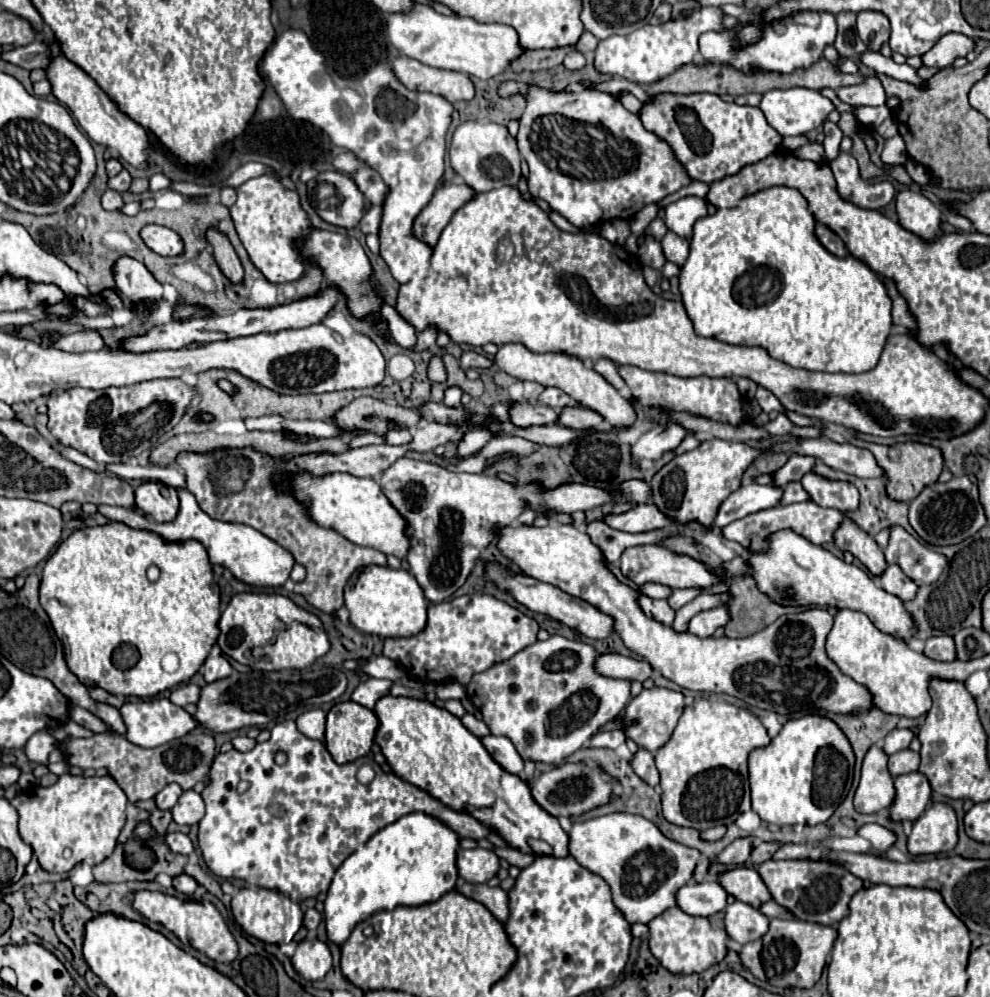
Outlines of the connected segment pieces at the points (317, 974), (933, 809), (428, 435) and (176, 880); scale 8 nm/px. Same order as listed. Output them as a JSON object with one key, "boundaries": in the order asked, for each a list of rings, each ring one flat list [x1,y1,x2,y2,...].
{"boundaries":[[[305,939,297,945,291,963,295,971,301,973,305,979,317,981,323,979,331,969,331,951,319,939]],[[931,803,913,823,907,847,911,855,949,853,959,841,959,821,947,803]],[[423,423,419,427,413,429,413,441,401,447,393,447,393,445,367,445,367,447,359,447,359,449,349,449,343,453,331,453,331,451,317,451,317,453,305,453,305,455,295,455,289,459,275,459,267,453,261,453,253,447,243,447,243,449,215,449,215,451,207,451,207,453,193,453,193,451,183,451,177,455,175,463,177,467,183,469,185,477,187,477,187,491,193,493,193,497,197,499,199,507,213,519,219,521,229,521,229,523,243,523,249,525,257,531,261,531,265,537,273,539,275,543,279,543,281,547,287,547,287,551,291,551,291,555,295,557,295,561,299,565,303,565,307,571,305,580,296,583,294,592,303,595,313,607,325,611,325,613,333,613,339,607,343,607,343,587,347,583,347,579,351,577,351,573,359,567,365,565,385,565,387,557,371,547,359,547,355,543,351,543,349,539,343,539,343,535,339,535,335,529,325,529,321,525,317,525,311,515,309,515,309,503,295,499,293,493,287,491,287,483,291,479,291,475,297,473,311,473,315,477,325,477,331,473,349,473,355,477,369,477,369,479,379,479,379,471,385,471,387,467,391,467,391,463,395,463,399,457,405,457,409,451,417,451,417,453,427,453,433,451,437,445,449,445,461,439,461,429,457,425,439,425,439,423]],[[177,875,173,877,173,887,179,891,179,893,187,893,187,895,193,895,193,891,197,889,197,881,189,875]]]}

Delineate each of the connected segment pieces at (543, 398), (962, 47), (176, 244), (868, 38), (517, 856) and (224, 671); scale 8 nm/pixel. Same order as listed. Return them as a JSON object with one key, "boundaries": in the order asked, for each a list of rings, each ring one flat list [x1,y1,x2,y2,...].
{"boundaries":[[[547,387,547,389,539,395,539,401,541,401,543,405,553,407,553,409,563,409,563,407,569,405,571,399,569,399,567,393,563,393,563,391,555,389,555,387]],[[947,33,925,55,921,55,921,61,927,67,943,69,943,67,949,67,955,57,967,55,971,47,973,47,973,39,967,39,967,35]],[[145,225,141,229,141,239,153,253,161,257,179,257,185,249,185,243,179,233,165,225]],[[861,11,857,13,857,33,861,41,871,49,879,51,883,43,889,41,889,19,879,11]],[[513,847,497,849,495,853,497,853,499,857,503,857,503,859,507,859,511,865,515,865,515,867,519,867,519,869,525,869,525,867,529,867,529,865,535,861,535,855,527,855,527,853,521,853,521,851,513,849]],[[209,655,203,663,203,677,207,683,227,677,227,675,231,675,231,671,233,671,233,667,229,665,229,661,223,655,219,655,219,657]]]}

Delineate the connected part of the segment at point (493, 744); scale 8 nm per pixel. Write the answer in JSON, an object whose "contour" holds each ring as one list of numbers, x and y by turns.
{"contour":[[487,735,481,739,485,749,489,751,489,755,509,773,519,775,523,773,523,759,517,753,515,745,507,739,507,737,495,737,495,735]]}

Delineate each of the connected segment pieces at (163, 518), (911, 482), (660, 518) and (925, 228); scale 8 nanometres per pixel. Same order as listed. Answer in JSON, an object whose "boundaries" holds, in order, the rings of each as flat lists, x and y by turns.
{"boundaries":[[[147,481,135,489,135,503,139,511,147,517,155,519,157,523,173,521,179,513,179,495,177,489,161,483,161,481]],[[863,443,873,455,877,465,883,469,885,477,887,477,887,495,893,501,899,503,909,503,915,499,915,495,919,495,919,491,923,491,925,487,933,485,939,479,939,473,943,469,943,457,941,451,929,445,921,445,921,443,897,443,897,451,899,451,899,459,893,461,889,457,889,447,887,445,873,445,873,443]],[[655,503,635,505,633,509,625,513,605,513,603,519,609,527,619,529,619,531,629,531,629,533,653,531,653,529,661,529,667,525,675,525,675,521,667,517,663,511,659,511]],[[905,187,895,195,895,205,897,205,899,223,907,231,913,231,923,239,933,239,939,233,941,211,923,193]]]}

